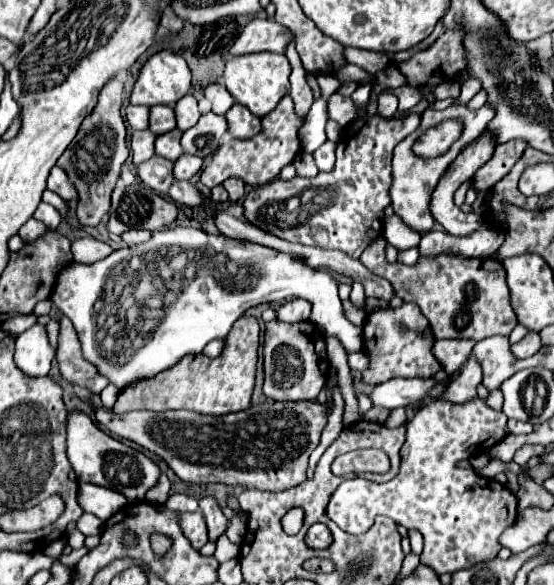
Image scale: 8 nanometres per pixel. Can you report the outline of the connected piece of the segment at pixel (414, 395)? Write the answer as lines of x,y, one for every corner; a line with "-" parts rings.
451,375
445,381
437,381
437,379
391,379
385,383
375,385
373,393
371,393
371,401
375,407
385,407
385,409
393,409
393,407
407,407
411,403
415,403
417,399
423,399
427,395
427,391
431,391
437,385
443,383
451,383
455,381
457,375

